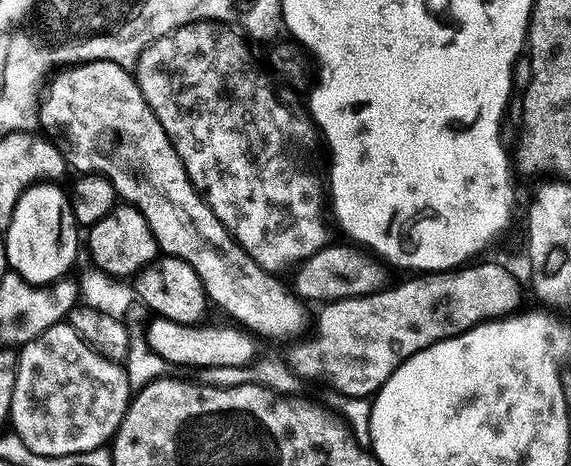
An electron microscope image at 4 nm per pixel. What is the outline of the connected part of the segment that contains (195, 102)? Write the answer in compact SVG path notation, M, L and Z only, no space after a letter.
M197 20L181 28L175 28L170 34L158 38L153 44L148 44L146 50L142 50L142 54L136 59L134 65L134 75L136 85L140 87L144 95L144 101L150 106L150 110L154 110L158 122L162 122L162 130L166 130L174 150L186 170L188 181L194 185L197 192L203 195L210 210L214 210L218 222L222 222L222 226L226 226L226 230L232 235L233 240L242 246L242 250L246 250L246 254L250 254L250 258L254 258L254 262L258 262L258 266L262 266L273 274L280 274L283 273L283 268L290 267L289 269L291 269L293 266L309 260L319 248L325 247L330 240L328 228L324 225L326 192L325 189L324 192L320 189L322 176L319 176L311 168L312 151L316 148L316 140L318 144L318 129L303 111L301 111L302 113L292 112L291 106L284 104L282 97L276 96L271 82L268 81L269 73L264 68L265 73L260 69L260 64L256 61L251 46L232 28L235 27L224 22L210 20Z

